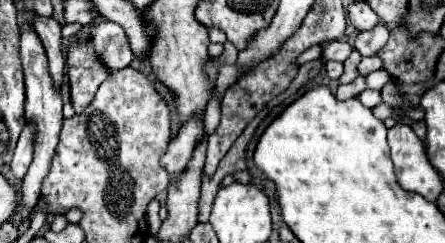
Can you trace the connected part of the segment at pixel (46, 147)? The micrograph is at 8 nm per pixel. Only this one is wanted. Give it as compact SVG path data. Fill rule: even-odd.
M22 26L20 28L20 60L26 76L26 116L36 122L36 152L34 160L28 168L28 174L24 176L24 184L20 190L22 196L22 206L34 208L38 196L40 196L40 186L44 180L44 174L48 174L48 166L52 160L52 154L56 150L60 126L62 126L62 98L56 90L52 90L52 78L48 74L48 60L46 60L46 50L32 26Z

